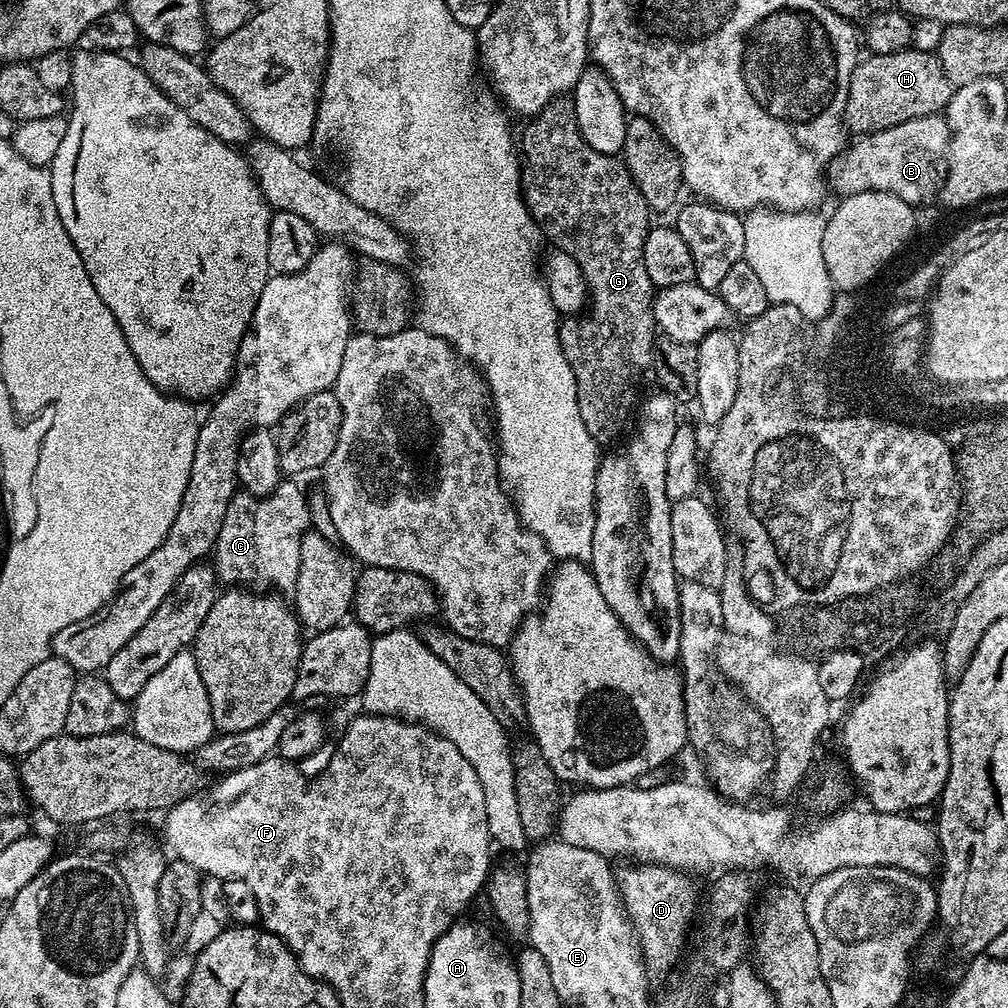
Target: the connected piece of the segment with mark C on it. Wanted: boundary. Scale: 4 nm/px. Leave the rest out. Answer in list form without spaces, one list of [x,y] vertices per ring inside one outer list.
[[[292,478],[281,479],[280,485],[268,496],[252,496],[240,490],[232,497],[214,549],[216,578],[221,585],[241,584],[252,590],[295,593],[298,562],[302,562],[302,538],[312,523],[308,496],[295,482]]]

